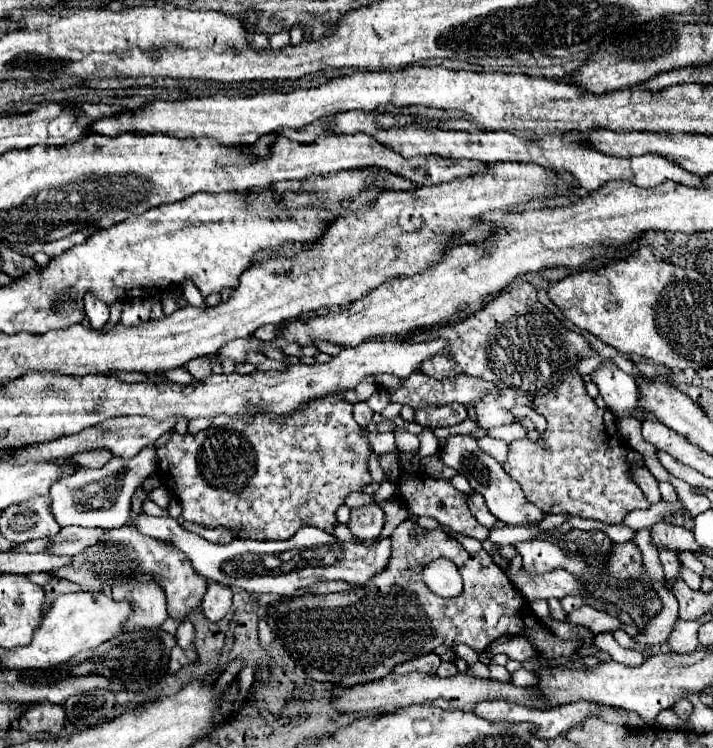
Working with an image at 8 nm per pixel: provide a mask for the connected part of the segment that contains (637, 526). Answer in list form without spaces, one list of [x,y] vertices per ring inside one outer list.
[[[662,500],[658,506],[650,506],[650,508],[646,508],[646,510],[634,510],[634,512],[630,512],[625,517],[623,525],[634,530],[640,530],[652,526],[652,524],[656,524],[656,522],[660,522],[662,516],[664,516],[664,512],[674,514],[678,526],[684,524],[684,518],[682,518],[684,508],[682,508],[682,506],[672,506],[672,504],[668,504],[668,502]]]

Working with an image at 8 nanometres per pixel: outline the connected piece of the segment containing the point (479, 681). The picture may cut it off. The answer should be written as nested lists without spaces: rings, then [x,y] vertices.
[[[410,672],[410,674],[396,674],[382,680],[374,680],[368,684],[360,684],[354,688],[344,690],[342,694],[334,692],[336,706],[350,714],[350,712],[376,712],[376,710],[390,710],[394,706],[412,706],[412,704],[432,704],[434,700],[444,698],[450,702],[450,708],[456,710],[472,710],[474,704],[484,700],[504,700],[514,704],[524,704],[528,708],[550,708],[544,696],[540,696],[538,688],[534,686],[514,686],[512,682],[498,682],[492,678],[476,678],[470,674],[456,674],[450,678],[440,678],[436,674],[424,674],[424,672]]]

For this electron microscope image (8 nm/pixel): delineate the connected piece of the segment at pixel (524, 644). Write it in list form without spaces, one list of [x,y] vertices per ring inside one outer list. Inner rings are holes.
[[[524,636],[513,637],[507,643],[499,643],[491,650],[485,652],[489,658],[492,658],[498,653],[504,653],[511,660],[516,660],[519,662],[529,660],[537,654],[531,642],[527,638],[524,638]]]

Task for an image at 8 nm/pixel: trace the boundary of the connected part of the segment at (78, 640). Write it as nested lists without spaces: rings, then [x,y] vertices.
[[[76,592],[62,594],[52,602],[52,608],[44,614],[34,640],[26,648],[10,650],[2,656],[4,668],[52,668],[62,662],[68,662],[72,656],[84,650],[98,648],[100,644],[112,640],[124,630],[124,620],[134,614],[134,608],[128,600],[114,600],[102,592]]]

